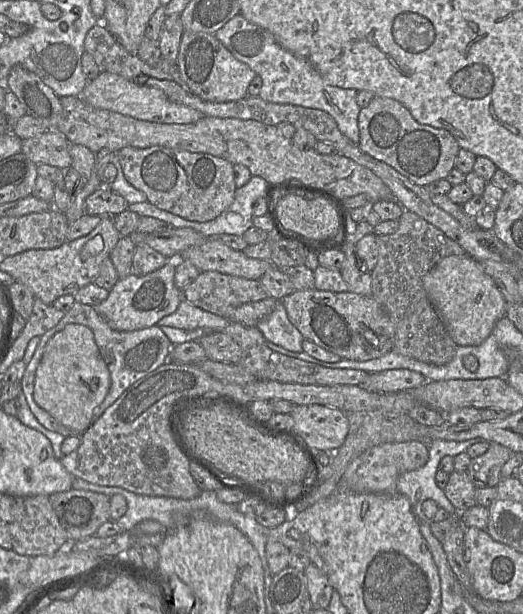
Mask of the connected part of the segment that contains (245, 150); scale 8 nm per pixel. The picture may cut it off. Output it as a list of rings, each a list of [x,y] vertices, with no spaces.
[[[60,97],[60,102],[63,114],[56,131],[65,136],[71,144],[85,146],[94,154],[102,149],[118,152],[124,147],[144,149],[162,146],[211,154],[233,165],[242,164],[249,169],[252,176],[259,176],[273,186],[287,181],[299,181],[339,198],[364,193],[372,202],[393,199],[390,188],[367,167],[339,153],[320,154],[314,148],[301,150],[291,139],[285,138],[275,125],[266,125],[256,120],[217,117],[203,117],[190,124],[163,124],[95,108],[80,97]]]

